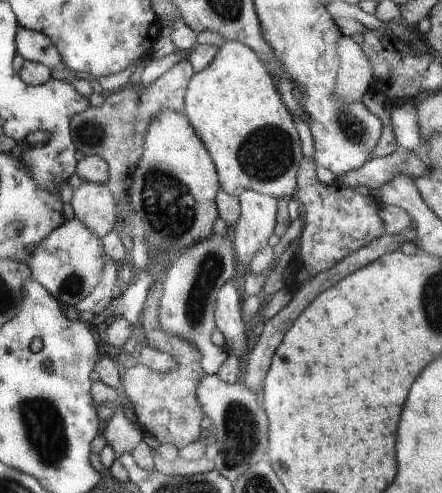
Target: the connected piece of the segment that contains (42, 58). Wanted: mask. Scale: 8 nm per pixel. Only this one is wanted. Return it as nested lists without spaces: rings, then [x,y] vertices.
[[[28,28],[17,31],[17,53],[24,60],[43,63],[59,75],[64,68],[61,50],[54,45],[53,39],[46,34]]]

